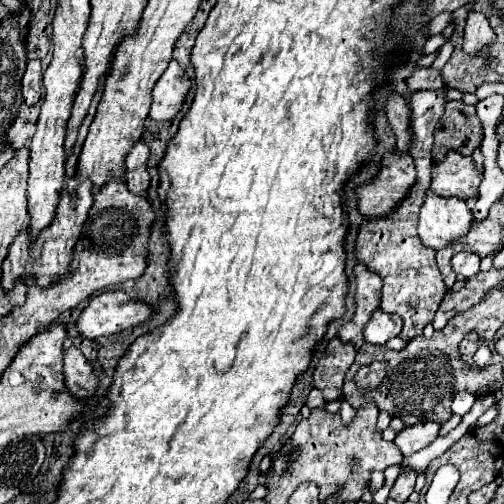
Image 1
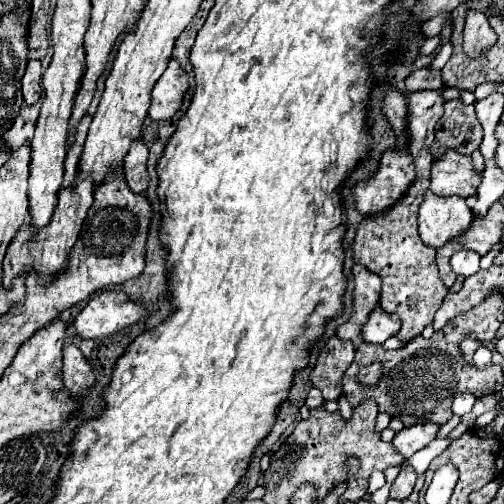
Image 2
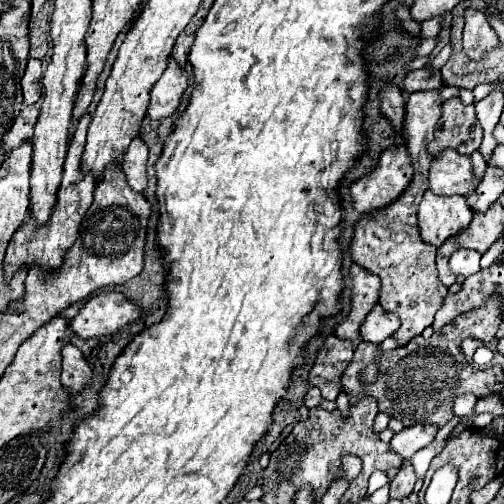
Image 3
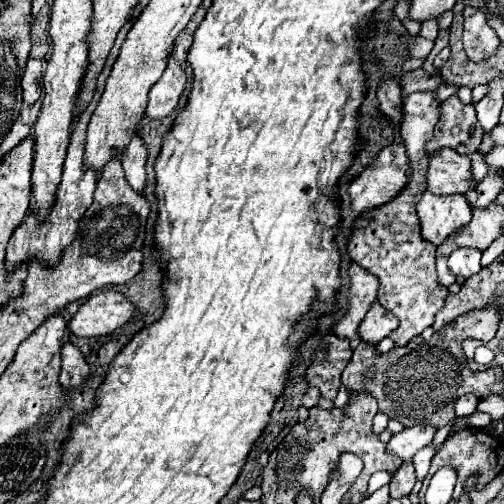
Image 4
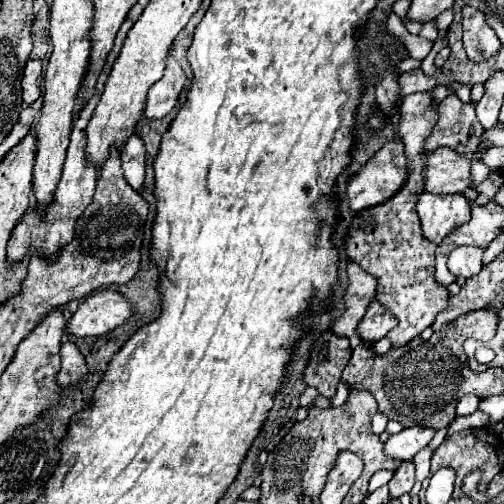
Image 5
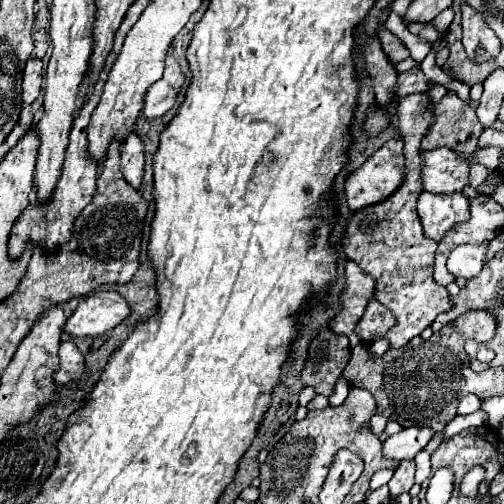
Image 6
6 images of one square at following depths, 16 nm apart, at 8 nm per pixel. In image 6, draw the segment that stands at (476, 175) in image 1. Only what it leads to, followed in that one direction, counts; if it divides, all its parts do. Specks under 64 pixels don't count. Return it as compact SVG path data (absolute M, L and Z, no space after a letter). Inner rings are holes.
M450 148L422 150L422 186L426 192L444 194L444 192L460 192L468 186L468 164L458 158Z

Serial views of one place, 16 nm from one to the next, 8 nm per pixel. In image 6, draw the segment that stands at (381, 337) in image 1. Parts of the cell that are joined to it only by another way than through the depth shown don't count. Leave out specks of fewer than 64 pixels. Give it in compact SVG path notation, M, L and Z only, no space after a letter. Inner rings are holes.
M368 300L366 312L360 318L360 322L356 324L354 332L362 338L362 340L370 340L372 336L382 336L386 330L390 330L396 324L392 312L388 312L388 308L384 308L384 304L380 304L378 300Z

